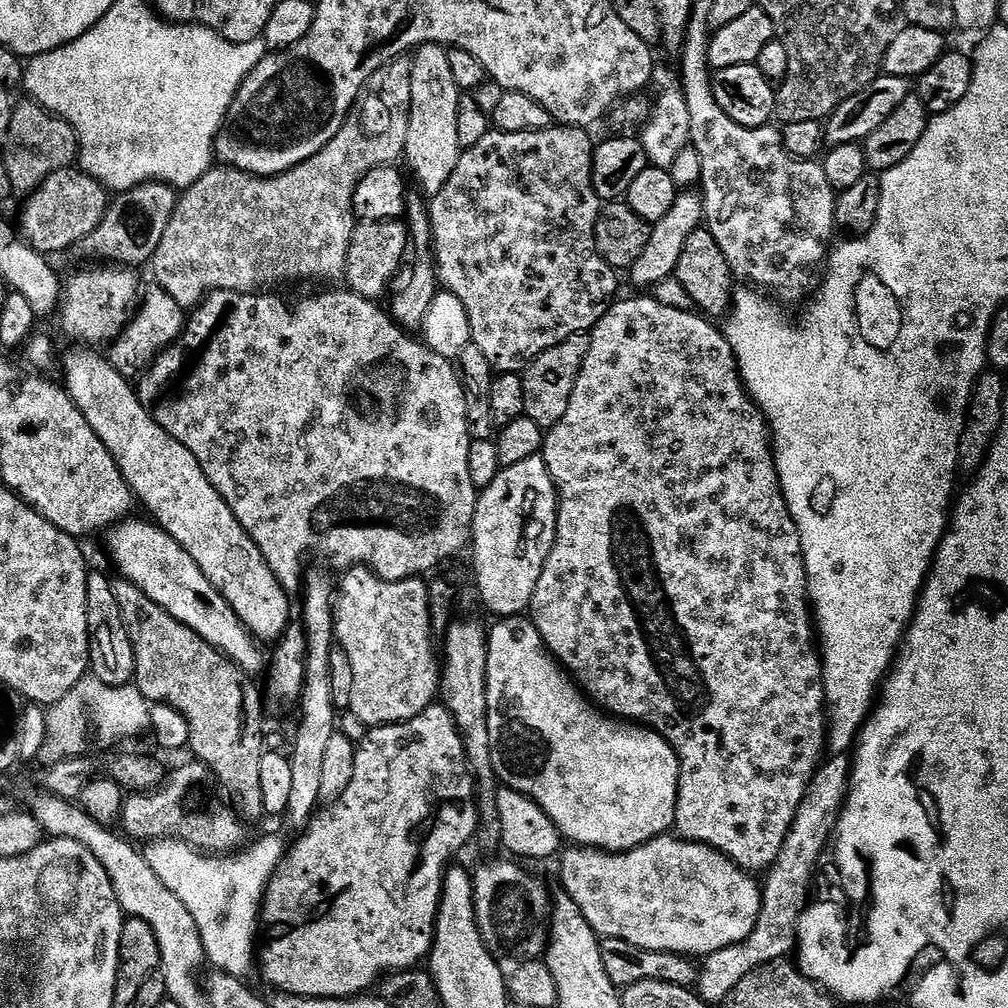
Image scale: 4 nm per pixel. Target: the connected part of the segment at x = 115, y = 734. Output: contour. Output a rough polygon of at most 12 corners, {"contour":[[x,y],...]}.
{"contour":[[84,676],[45,709],[37,763],[79,757],[89,714],[114,744],[149,731],[148,700],[135,683]]}

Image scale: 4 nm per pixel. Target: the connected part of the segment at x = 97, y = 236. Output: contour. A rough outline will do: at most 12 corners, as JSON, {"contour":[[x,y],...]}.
{"contour":[[140,184],[109,203],[80,245],[99,261],[149,263],[177,191]]}

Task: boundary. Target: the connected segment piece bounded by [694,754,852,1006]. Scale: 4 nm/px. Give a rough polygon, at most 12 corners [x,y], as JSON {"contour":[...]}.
{"contour":[[829,755],[763,877],[758,922],[703,957],[694,988],[719,1006],[754,970],[793,955],[812,867],[848,795]]}

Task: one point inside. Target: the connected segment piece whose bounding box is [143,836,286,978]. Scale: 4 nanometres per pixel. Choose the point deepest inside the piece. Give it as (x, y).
(225, 892)

